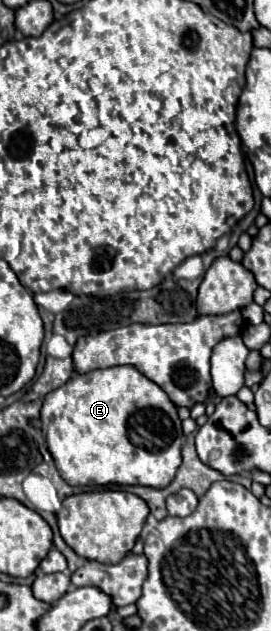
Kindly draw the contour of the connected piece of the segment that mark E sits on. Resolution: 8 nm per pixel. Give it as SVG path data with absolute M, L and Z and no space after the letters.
M131 365L95 369L85 375L75 373L65 385L45 397L40 421L42 431L47 431L45 439L53 461L69 485L145 485L161 489L173 481L175 471L181 465L181 445L185 435L181 431L177 407L159 385Z

